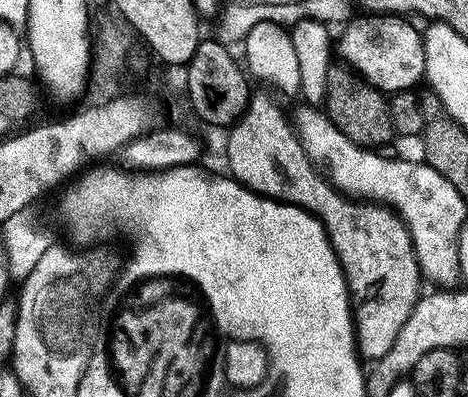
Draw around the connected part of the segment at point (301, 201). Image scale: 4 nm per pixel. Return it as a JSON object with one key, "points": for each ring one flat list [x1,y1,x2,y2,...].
{"points":[[250,106,228,135,228,174,232,178,256,195,310,211,325,227,349,286,353,326,357,329,357,354,366,364,377,364,395,349,403,325,411,321,411,313,415,313,415,305,423,297,421,266,408,225,396,211,351,199,334,187,310,161,290,112,288,115,283,108]]}

